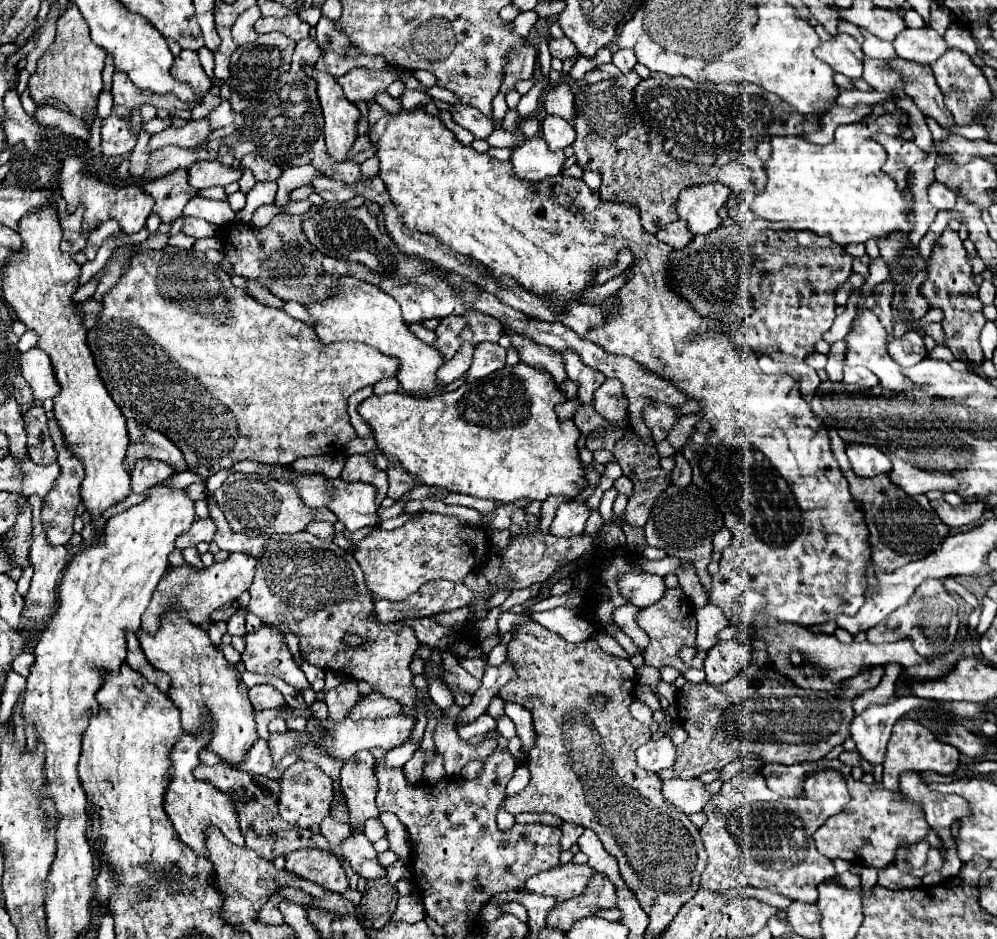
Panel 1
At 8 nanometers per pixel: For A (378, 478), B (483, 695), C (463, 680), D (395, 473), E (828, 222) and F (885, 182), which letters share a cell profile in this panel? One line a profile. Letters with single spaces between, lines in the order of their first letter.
A
B
C
D
E F

